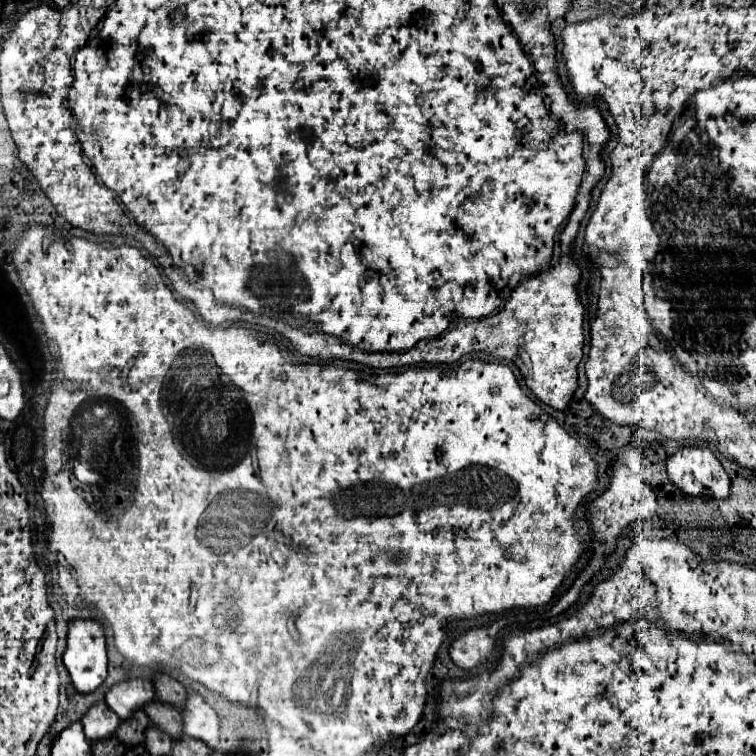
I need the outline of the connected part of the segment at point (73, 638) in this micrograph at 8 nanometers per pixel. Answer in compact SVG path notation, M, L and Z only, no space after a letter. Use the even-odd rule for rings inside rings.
M71 621L63 663L79 693L87 695L101 687L107 677L107 649L99 623Z

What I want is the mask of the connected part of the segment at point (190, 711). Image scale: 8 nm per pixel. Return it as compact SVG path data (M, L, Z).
M189 691L189 699L183 709L183 723L185 723L185 735L205 741L205 745L213 751L219 749L217 745L221 731L219 717L195 691Z

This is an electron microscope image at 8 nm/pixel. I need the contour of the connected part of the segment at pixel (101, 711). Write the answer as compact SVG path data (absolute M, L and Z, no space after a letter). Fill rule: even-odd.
M97 703L89 709L85 719L81 719L81 723L89 741L101 741L101 737L111 737L117 731L121 719L105 703Z

